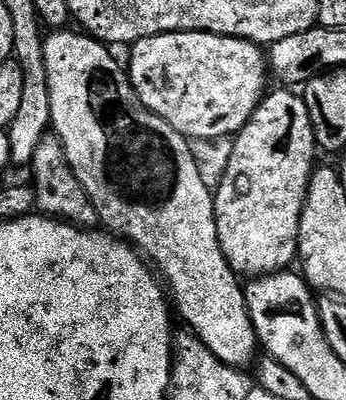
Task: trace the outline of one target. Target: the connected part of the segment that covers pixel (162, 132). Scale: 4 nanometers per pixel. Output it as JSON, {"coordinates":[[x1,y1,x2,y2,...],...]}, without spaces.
{"coordinates":[[52,32,44,40,43,54,49,79,50,128,63,144,69,167,75,172,81,187,85,187,99,221,107,224,104,226,112,234,126,239,140,254,150,258,157,269,159,264,158,272,165,281,167,276,170,296,174,304,175,301,179,304,180,315,195,328,192,329,194,336,203,341,205,347,221,359,221,363,247,367,243,365,256,360,259,336,251,322,244,286,221,251,213,189,203,182,203,173,191,150,192,142,169,127,165,119,143,106,131,86,128,70,124,66,122,69,118,59,111,57,112,50,104,42,82,32,67,32]]}

